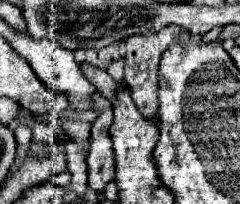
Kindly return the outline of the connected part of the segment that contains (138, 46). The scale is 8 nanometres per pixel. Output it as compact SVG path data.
M167 26L165 30L157 34L145 34L145 36L131 36L125 40L127 54L125 54L125 84L131 90L131 98L137 104L139 112L147 120L157 122L157 108L159 108L159 98L157 98L157 88L159 88L159 60L163 52L175 42L175 40L185 40L185 32L179 26Z

